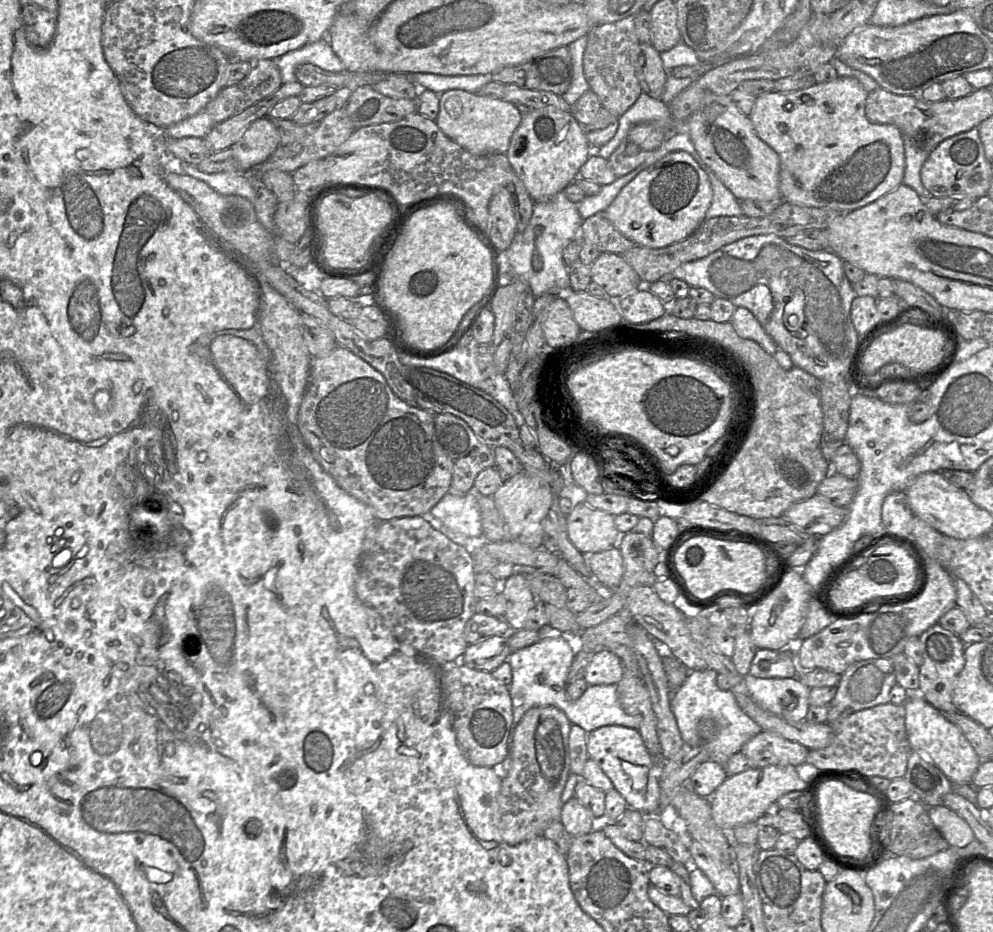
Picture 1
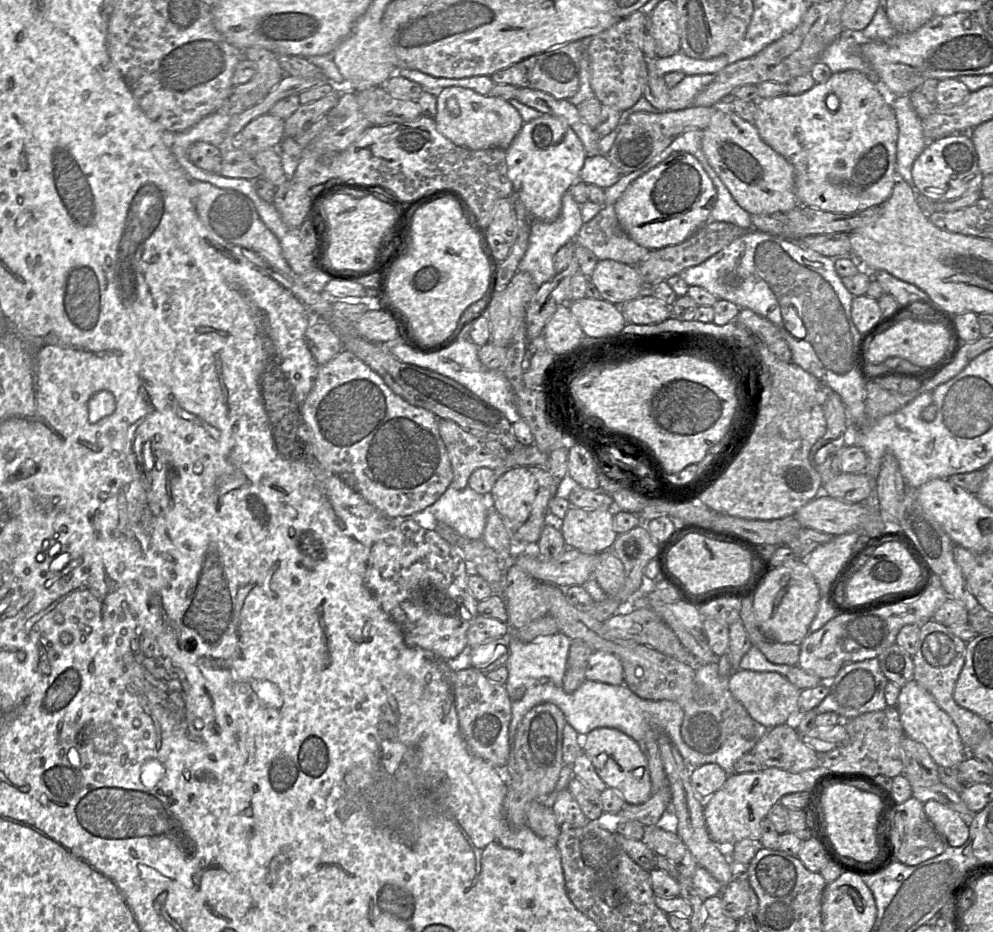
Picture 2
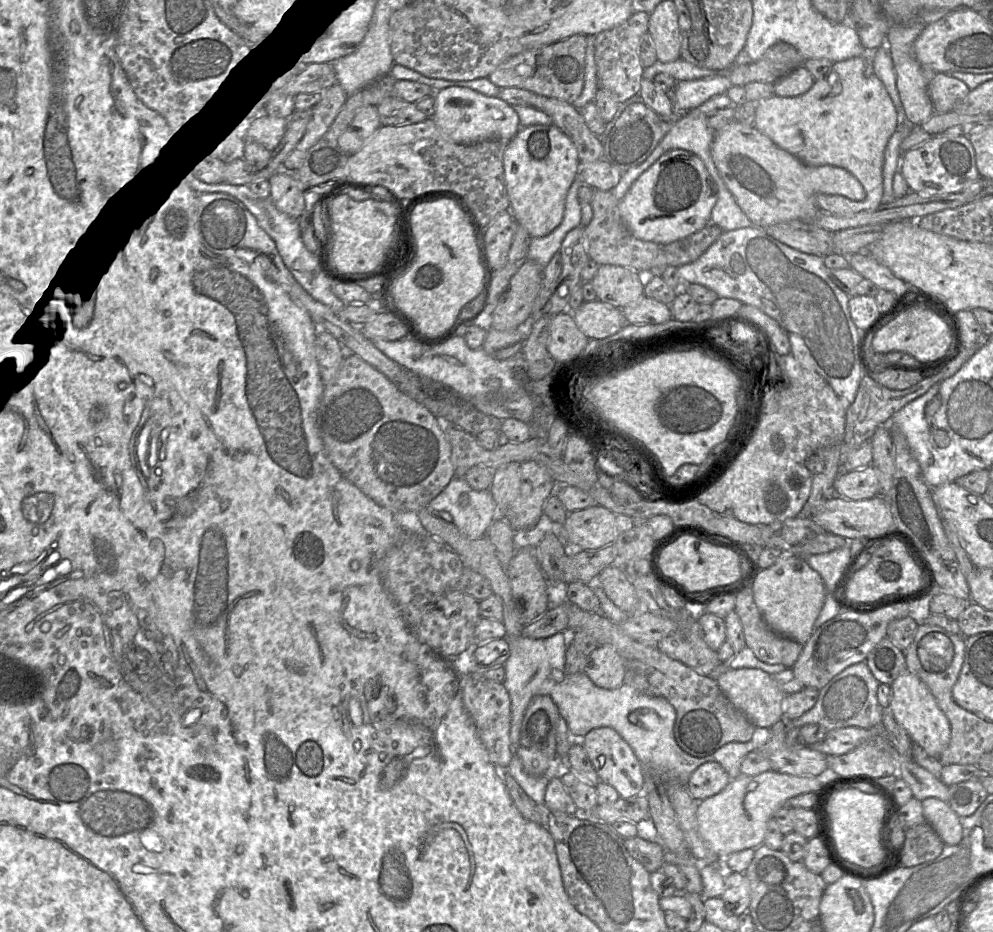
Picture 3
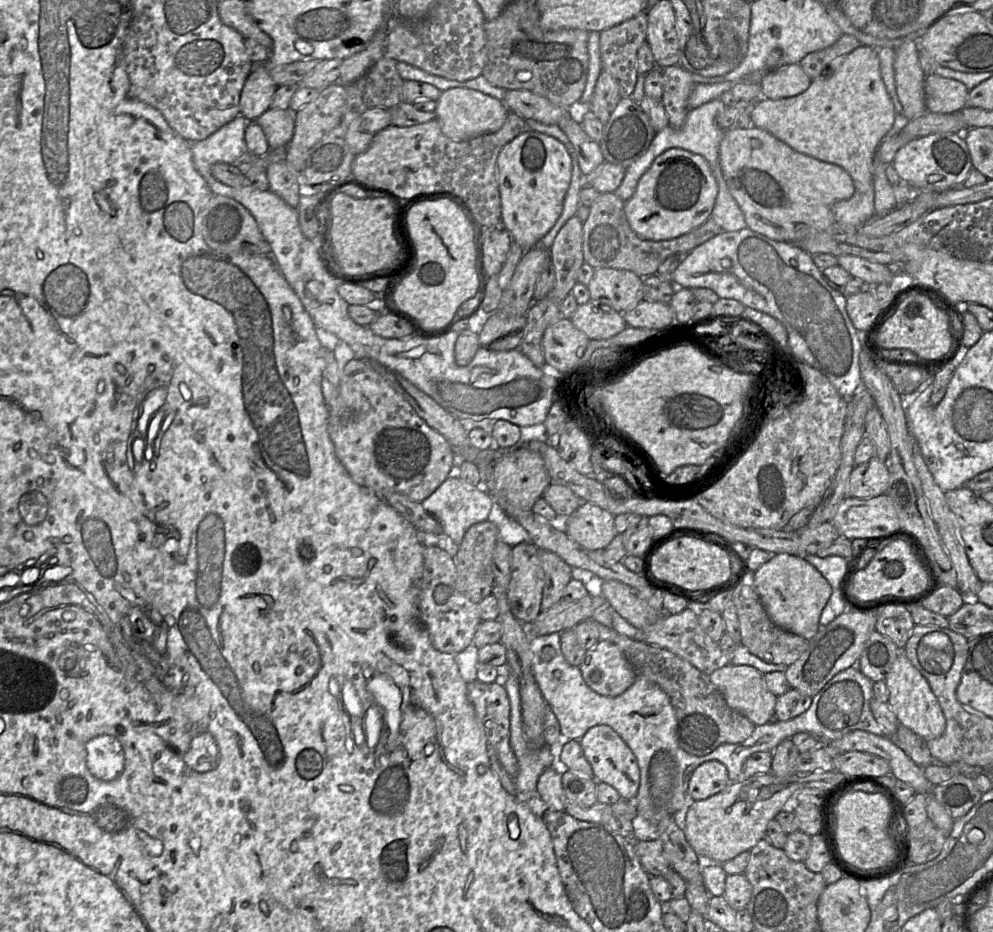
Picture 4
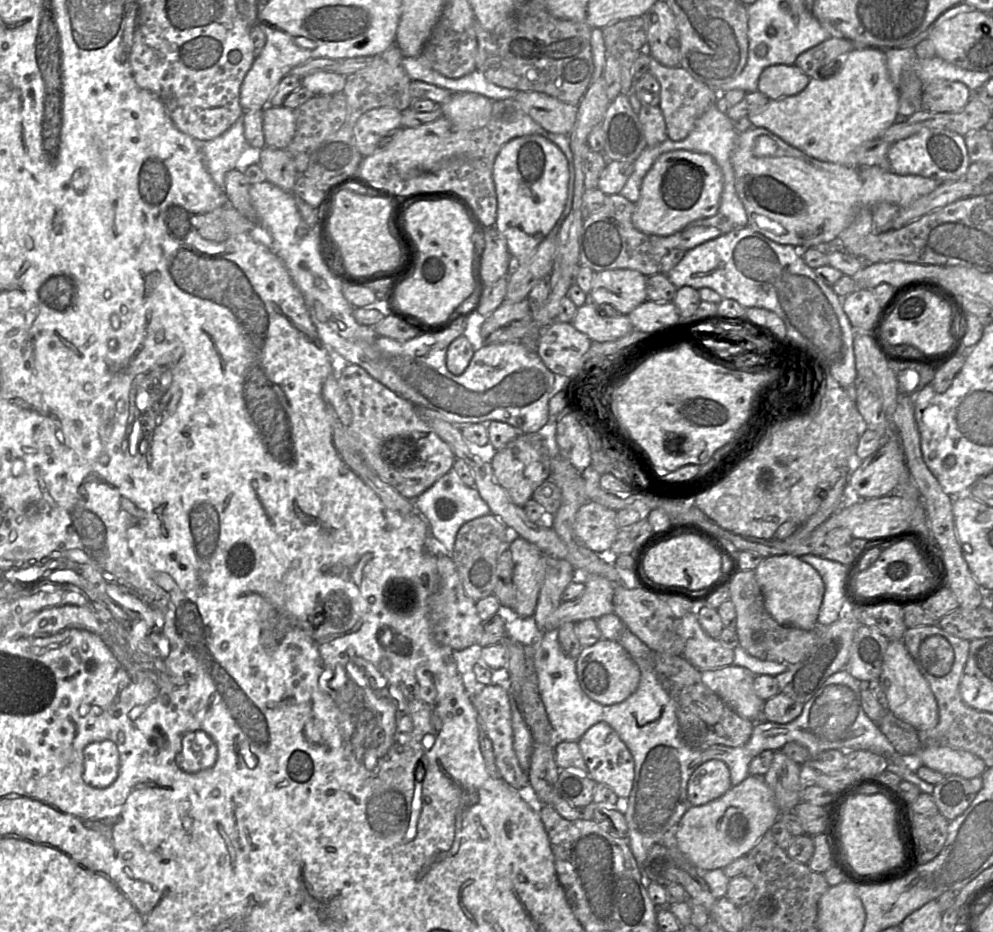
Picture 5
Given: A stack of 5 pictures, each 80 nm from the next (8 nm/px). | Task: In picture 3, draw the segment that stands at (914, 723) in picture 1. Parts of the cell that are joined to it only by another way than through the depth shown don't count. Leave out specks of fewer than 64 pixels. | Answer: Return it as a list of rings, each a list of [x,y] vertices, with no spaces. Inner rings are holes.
[[[905,670],[890,686],[892,699],[889,709],[896,721],[906,730],[914,744],[920,745],[929,755],[939,758],[950,742],[951,727],[927,685]]]

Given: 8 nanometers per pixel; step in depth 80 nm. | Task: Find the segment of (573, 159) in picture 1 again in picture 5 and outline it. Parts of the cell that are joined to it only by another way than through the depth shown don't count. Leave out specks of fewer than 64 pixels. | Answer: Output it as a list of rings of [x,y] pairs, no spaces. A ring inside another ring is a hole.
[[[526,135],[502,146],[492,176],[497,196],[494,227],[505,237],[513,261],[526,260],[548,236],[565,208],[569,182],[567,159],[549,139]]]

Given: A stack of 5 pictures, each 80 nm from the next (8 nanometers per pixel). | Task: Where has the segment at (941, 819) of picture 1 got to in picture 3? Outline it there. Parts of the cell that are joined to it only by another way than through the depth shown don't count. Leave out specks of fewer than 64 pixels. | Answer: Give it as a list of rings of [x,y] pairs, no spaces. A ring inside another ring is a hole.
[[[929,797],[922,801],[923,814],[946,845],[957,845],[963,837],[961,818],[946,801]]]

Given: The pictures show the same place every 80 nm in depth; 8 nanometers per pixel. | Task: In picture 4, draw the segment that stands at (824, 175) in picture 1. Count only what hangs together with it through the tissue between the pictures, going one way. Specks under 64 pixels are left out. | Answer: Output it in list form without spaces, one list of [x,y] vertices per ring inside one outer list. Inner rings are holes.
[[[860,46],[842,57],[825,75],[822,73],[818,78],[812,79],[803,93],[781,99],[760,98],[750,116],[755,127],[765,129],[797,152],[836,164],[848,172],[854,182],[855,193],[850,199],[836,202],[832,212],[837,230],[858,231],[863,224],[877,216],[874,210],[873,183],[875,153],[892,128],[896,114],[881,77],[877,49]]]

